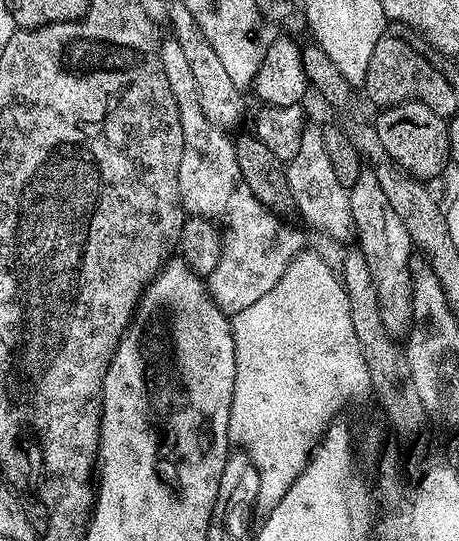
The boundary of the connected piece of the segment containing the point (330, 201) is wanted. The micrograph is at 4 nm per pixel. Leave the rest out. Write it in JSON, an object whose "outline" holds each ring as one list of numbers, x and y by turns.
{"outline":[[307,125,304,136,300,136,300,152,292,156,286,167,288,188,292,188,294,205,297,213,314,230,319,230,326,238,334,242,355,241,354,221,352,220,352,204,348,187,336,180,336,172,332,168,332,160,328,160,328,152,324,148,322,126]]}

